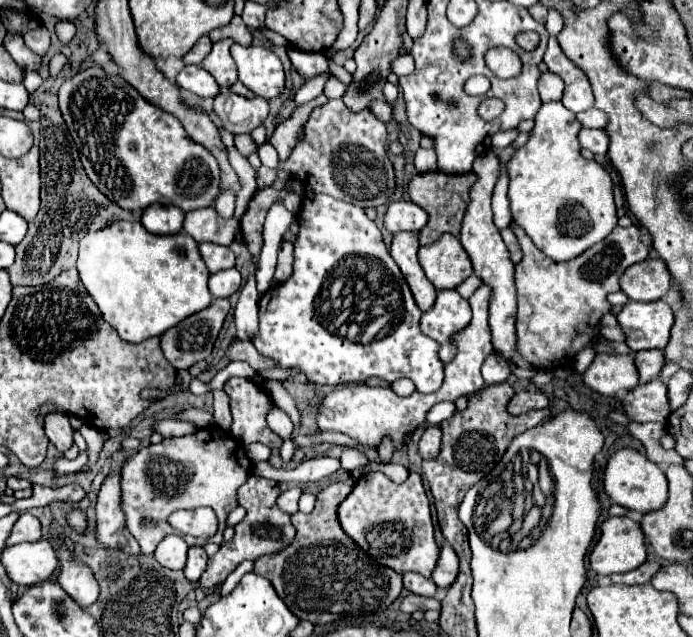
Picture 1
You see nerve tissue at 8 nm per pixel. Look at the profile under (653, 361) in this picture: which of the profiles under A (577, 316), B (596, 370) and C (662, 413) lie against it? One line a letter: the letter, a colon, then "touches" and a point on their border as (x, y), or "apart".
A: apart
B: touches (636, 368)
C: touches (649, 380)

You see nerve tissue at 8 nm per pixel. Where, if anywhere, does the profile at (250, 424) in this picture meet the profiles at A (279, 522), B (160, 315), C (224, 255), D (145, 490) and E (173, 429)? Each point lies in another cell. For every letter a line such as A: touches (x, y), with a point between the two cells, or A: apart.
A: apart
B: apart
C: apart
D: touches (238, 442)
E: apart

